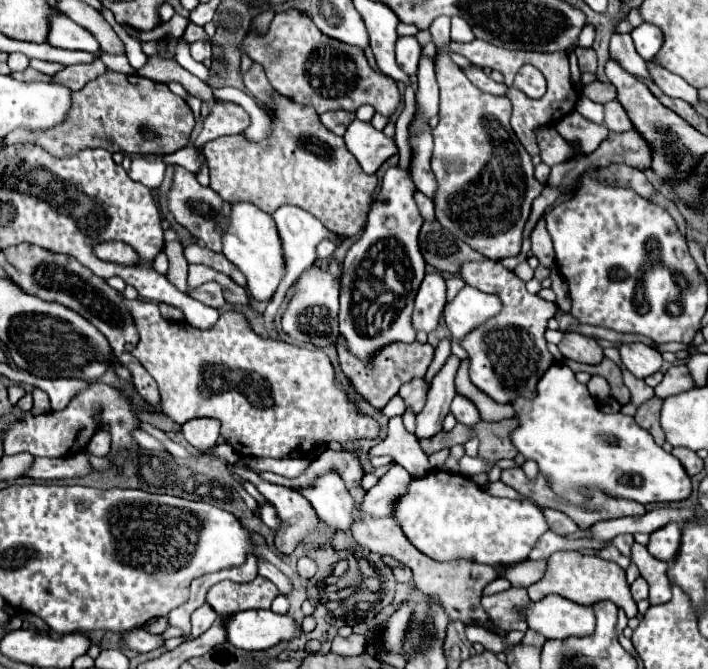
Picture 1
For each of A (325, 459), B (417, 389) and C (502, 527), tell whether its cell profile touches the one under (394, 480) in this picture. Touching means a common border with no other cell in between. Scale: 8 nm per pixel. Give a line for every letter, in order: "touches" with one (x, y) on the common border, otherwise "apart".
A: touches (363, 500)
B: apart
C: touches (401, 496)

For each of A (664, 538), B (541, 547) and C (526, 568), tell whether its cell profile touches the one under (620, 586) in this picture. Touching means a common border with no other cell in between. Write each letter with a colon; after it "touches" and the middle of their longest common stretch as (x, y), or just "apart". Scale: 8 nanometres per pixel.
A: apart
B: touches (561, 550)
C: touches (542, 577)

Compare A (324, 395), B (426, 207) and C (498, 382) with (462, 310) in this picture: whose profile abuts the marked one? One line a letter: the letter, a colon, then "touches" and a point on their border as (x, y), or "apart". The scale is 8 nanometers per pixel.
A: apart
B: apart
C: touches (488, 317)

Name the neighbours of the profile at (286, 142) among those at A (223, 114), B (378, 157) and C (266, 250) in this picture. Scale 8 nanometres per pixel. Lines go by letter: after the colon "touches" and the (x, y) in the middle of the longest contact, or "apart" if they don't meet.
A: touches (220, 136)
B: touches (356, 158)
C: touches (252, 204)

